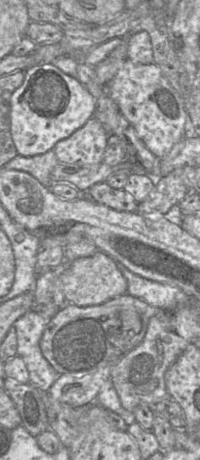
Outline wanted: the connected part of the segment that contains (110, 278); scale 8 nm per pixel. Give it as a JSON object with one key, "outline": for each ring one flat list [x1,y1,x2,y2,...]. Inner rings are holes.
{"outline":[[96,251,93,255,80,257,65,264,59,272,66,303,87,307,101,305,110,299,127,293,127,281,117,263,102,251]]}

